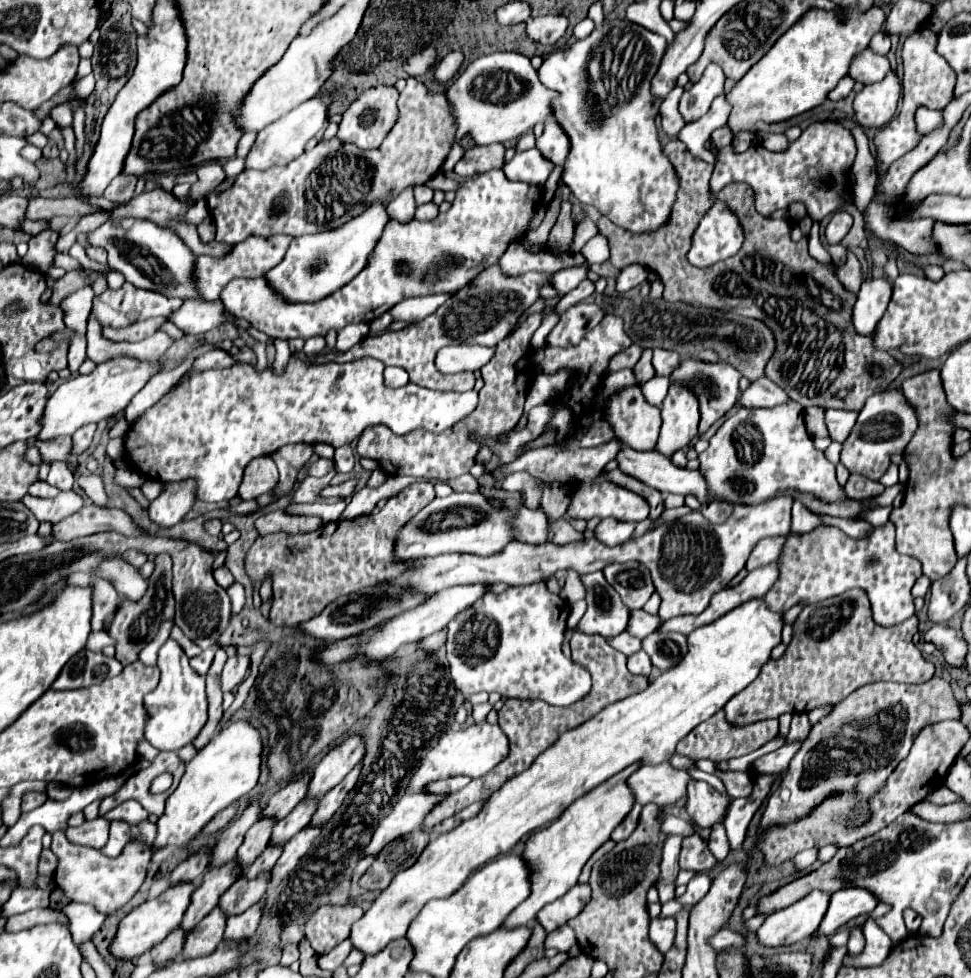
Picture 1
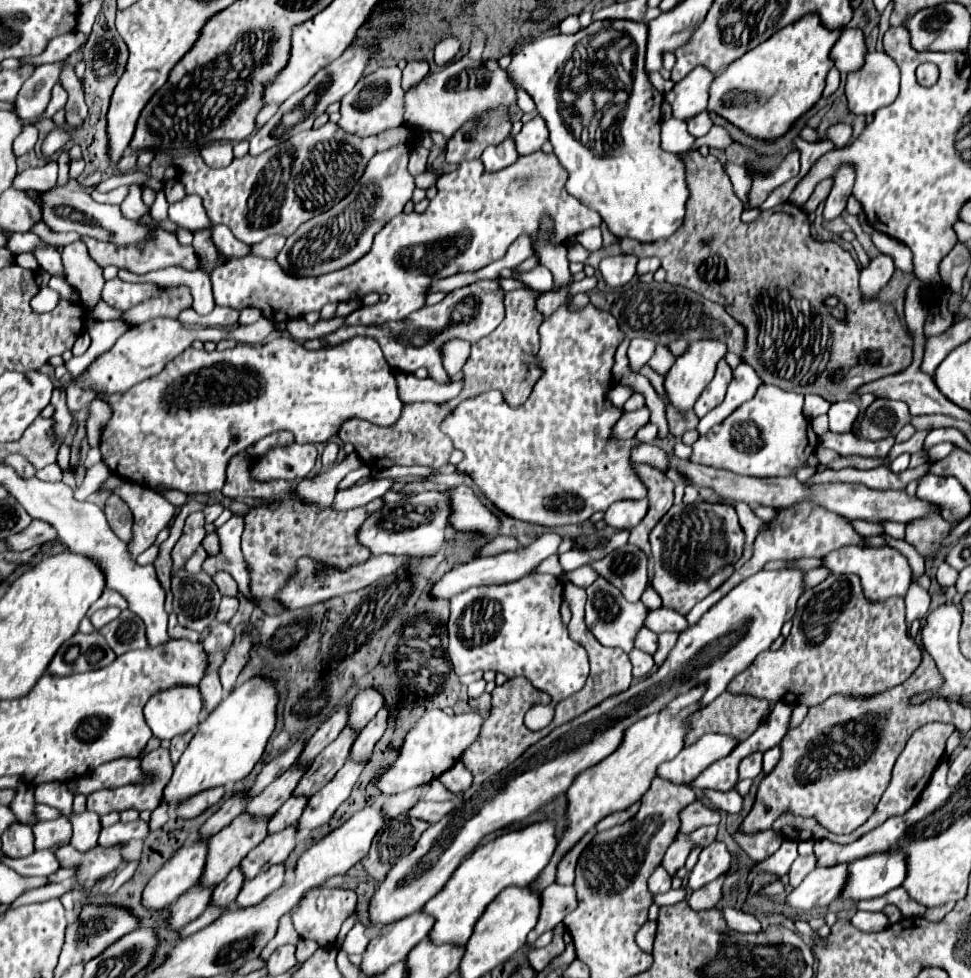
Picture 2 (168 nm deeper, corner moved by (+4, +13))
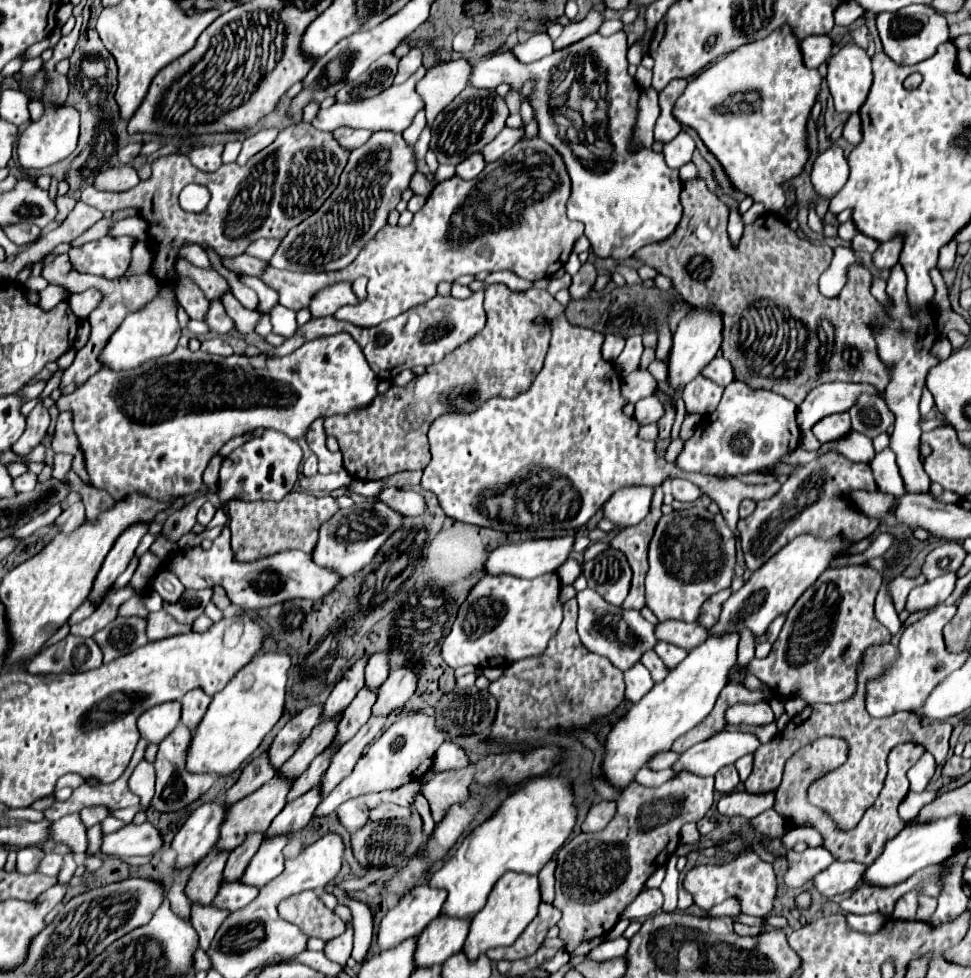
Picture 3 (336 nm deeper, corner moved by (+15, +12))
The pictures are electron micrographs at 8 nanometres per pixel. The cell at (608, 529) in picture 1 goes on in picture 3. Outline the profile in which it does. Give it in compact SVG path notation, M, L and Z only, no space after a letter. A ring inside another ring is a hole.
M622 488L604 504L604 518L620 528L636 526L650 508L654 488Z

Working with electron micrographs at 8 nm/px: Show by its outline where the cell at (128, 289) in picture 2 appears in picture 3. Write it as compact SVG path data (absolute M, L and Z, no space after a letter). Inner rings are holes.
M86 290L86 292L80 292L80 294L72 294L68 304L72 306L72 312L80 320L86 320L88 314L94 310L94 306L100 304L100 290Z

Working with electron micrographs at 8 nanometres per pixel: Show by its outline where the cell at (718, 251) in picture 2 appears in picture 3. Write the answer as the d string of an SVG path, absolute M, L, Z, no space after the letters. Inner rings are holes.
M702 178L682 182L682 206L684 216L676 232L662 242L640 248L634 258L658 270L658 274L668 276L672 280L672 288L690 306L714 306L720 310L720 318L724 322L720 348L724 358L732 362L734 376L738 380L752 388L782 394L796 402L796 406L810 390L824 382L868 382L878 390L888 386L892 370L880 362L880 356L876 354L876 338L872 338L872 328L868 326L872 318L884 318L882 304L870 294L872 274L868 268L852 264L842 292L836 298L826 298L818 290L818 280L832 262L830 246L800 238L776 212L768 212L756 222L746 224L740 242L734 244L726 230L728 206L708 190Z

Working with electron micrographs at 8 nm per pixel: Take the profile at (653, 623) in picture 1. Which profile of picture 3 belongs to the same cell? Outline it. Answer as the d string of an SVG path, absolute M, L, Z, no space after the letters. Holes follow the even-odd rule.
M668 620L668 622L658 622L654 626L656 630L656 638L670 642L674 646L680 646L684 650L692 650L696 646L700 646L706 640L706 628L698 626L698 624L688 624L688 622L676 622L676 620Z

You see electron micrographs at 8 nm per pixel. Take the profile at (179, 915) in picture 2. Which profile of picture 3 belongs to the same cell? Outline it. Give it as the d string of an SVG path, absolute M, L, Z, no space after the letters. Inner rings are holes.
M210 852L206 858L202 858L200 866L194 868L194 872L188 878L188 884L184 888L184 894L188 896L190 902L200 902L210 904L220 888L220 880L222 880L222 870L226 864L228 854L218 854L218 852Z

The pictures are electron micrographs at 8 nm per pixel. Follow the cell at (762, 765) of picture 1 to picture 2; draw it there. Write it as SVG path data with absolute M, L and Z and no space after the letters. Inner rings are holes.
M753 753L745 757L739 765L739 781L741 779L755 779L761 773L761 753Z

